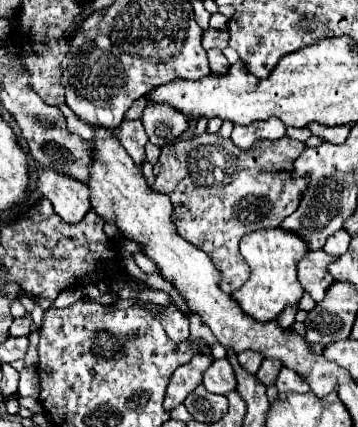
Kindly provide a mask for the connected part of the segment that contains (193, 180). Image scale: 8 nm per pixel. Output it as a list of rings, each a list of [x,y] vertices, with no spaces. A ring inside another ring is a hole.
[[[203,132],[199,136],[191,136],[189,140],[183,138],[171,148],[161,150],[159,162],[153,166],[155,182],[151,186],[153,190],[169,196],[173,204],[177,234],[181,234],[181,238],[205,250],[205,254],[213,258],[213,264],[217,266],[217,270],[221,270],[221,290],[225,290],[227,294],[233,294],[249,278],[249,266],[241,258],[239,240],[259,228],[277,228],[279,222],[283,222],[289,214],[293,214],[293,210],[297,210],[305,186],[309,186],[309,178],[293,178],[293,162],[299,158],[301,148],[305,148],[303,142],[281,138],[257,140],[251,150],[241,150],[231,140],[221,138],[219,134]]]

